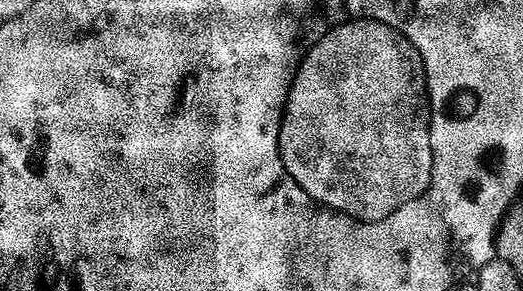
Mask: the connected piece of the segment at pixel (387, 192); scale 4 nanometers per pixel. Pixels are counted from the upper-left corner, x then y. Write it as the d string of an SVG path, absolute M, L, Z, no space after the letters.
M355 17L352 21L345 21L329 29L298 64L298 70L292 79L292 87L288 91L288 99L282 112L278 136L280 159L288 175L292 175L292 179L296 179L298 186L318 204L327 205L329 209L335 209L338 213L354 217L358 221L379 221L392 215L392 211L404 207L404 203L420 196L432 179L431 112L430 99L426 92L426 72L417 47L400 31L396 31L396 27L388 27L388 23L380 23L371 17Z

